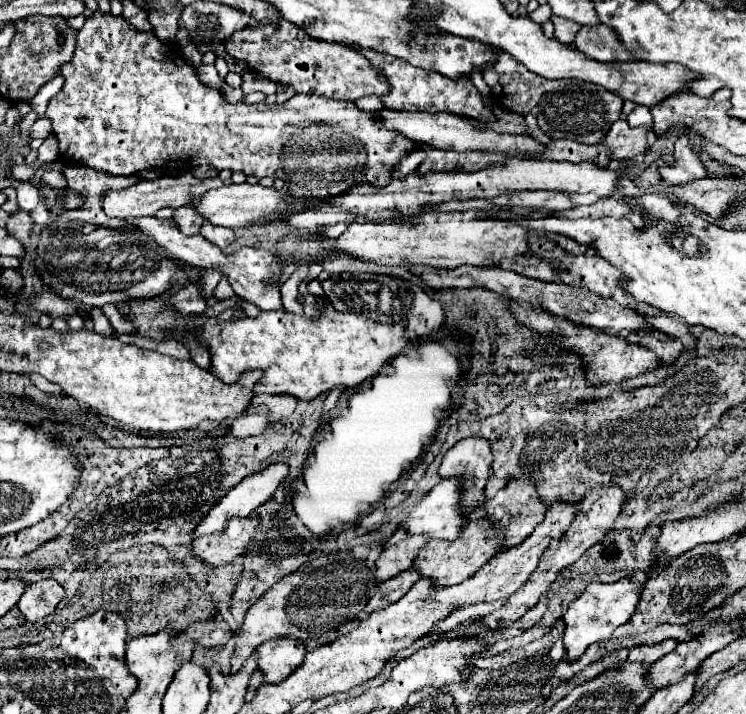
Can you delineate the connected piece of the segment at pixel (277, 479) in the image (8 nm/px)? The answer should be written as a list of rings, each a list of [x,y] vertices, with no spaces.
[[[270,464],[266,470],[244,478],[238,486],[234,486],[210,512],[208,516],[196,526],[194,534],[220,534],[226,522],[234,516],[246,518],[258,506],[268,502],[276,492],[278,484],[288,476],[288,464]]]

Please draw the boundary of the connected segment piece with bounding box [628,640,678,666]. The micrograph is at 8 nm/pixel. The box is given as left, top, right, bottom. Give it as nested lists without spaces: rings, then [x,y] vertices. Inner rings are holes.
[[[664,640],[664,642],[658,642],[658,644],[640,644],[640,646],[634,646],[634,648],[630,648],[630,652],[628,652],[628,660],[640,660],[640,662],[644,662],[644,664],[652,664],[652,662],[656,662],[658,658],[662,658],[662,656],[666,656],[668,652],[672,652],[674,648],[676,648],[676,640]]]

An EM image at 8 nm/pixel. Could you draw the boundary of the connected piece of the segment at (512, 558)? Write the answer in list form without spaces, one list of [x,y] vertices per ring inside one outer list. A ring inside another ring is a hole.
[[[556,502],[554,506],[550,506],[550,510],[546,512],[544,522],[518,546],[514,548],[506,548],[500,554],[496,554],[490,562],[486,562],[470,580],[458,584],[458,586],[446,586],[446,588],[438,588],[438,592],[434,594],[434,600],[444,602],[444,604],[452,604],[454,608],[462,608],[474,602],[482,602],[482,600],[498,600],[504,598],[512,592],[516,592],[526,580],[528,576],[534,572],[534,568],[538,566],[538,560],[542,556],[542,552],[550,546],[552,540],[560,540],[564,530],[570,526],[570,522],[574,520],[576,512],[580,508],[580,502]]]

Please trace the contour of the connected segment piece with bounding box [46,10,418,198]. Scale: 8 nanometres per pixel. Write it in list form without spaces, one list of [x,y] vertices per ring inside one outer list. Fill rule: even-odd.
[[[96,10],[90,18],[86,18],[86,24],[82,30],[78,30],[76,36],[76,48],[72,54],[72,60],[68,64],[62,64],[62,70],[58,70],[58,76],[64,76],[64,88],[62,92],[56,94],[56,98],[50,100],[50,106],[46,110],[46,118],[52,122],[54,134],[60,142],[60,156],[64,162],[68,162],[70,166],[90,166],[94,170],[102,170],[106,174],[118,174],[118,176],[128,176],[128,174],[136,174],[142,170],[180,170],[180,168],[192,168],[198,164],[210,164],[216,170],[232,170],[232,172],[244,172],[246,176],[256,176],[256,178],[282,178],[282,180],[292,180],[290,186],[290,194],[294,196],[314,196],[314,198],[324,198],[328,194],[340,194],[346,192],[350,186],[358,184],[358,182],[368,182],[374,184],[376,188],[386,186],[392,180],[390,170],[398,164],[402,152],[412,150],[418,146],[418,142],[394,132],[394,130],[386,130],[372,112],[364,112],[358,110],[354,102],[342,102],[342,100],[330,100],[330,98],[322,98],[322,96],[304,96],[304,94],[296,94],[294,98],[290,98],[284,104],[230,104],[226,102],[226,98],[220,94],[220,90],[214,90],[206,84],[202,84],[196,76],[196,70],[182,58],[180,50],[176,44],[166,44],[162,40],[156,38],[154,32],[140,32],[134,30],[130,26],[128,20],[124,20],[122,16],[114,16],[114,14],[102,14],[100,10]],[[338,148],[364,148],[364,156],[338,156]]]

